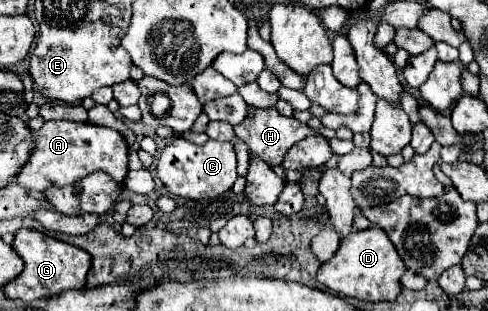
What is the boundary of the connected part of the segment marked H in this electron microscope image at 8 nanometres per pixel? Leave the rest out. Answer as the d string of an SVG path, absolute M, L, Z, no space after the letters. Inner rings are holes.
M255 108L253 110L253 116L247 116L241 124L237 124L235 128L235 134L247 144L249 148L249 156L251 158L261 158L263 162L267 162L271 168L273 166L281 166L283 164L283 158L287 154L287 150L301 142L303 138L307 136L315 136L317 132L309 126L309 124L303 124L299 122L295 116L283 116L277 112L277 108Z

